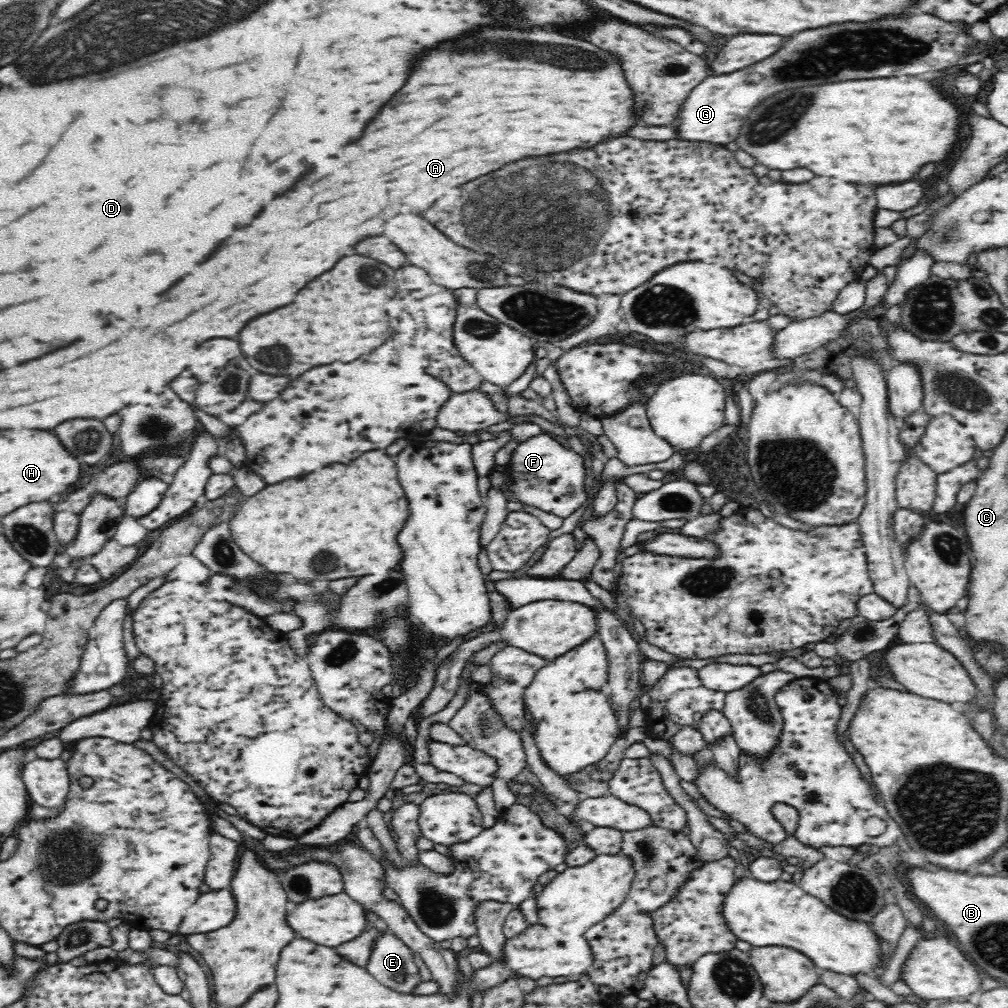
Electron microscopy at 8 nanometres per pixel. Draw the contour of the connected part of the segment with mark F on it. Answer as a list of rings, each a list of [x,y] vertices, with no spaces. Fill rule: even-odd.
[[[544,432],[519,444],[510,461],[490,475],[490,484],[508,502],[520,502],[558,518],[568,518],[588,502],[586,476],[584,456],[562,440]]]

